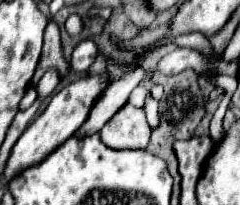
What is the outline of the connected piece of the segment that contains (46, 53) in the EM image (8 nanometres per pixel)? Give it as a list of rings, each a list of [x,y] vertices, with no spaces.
[[[51,20],[45,28],[45,44],[43,44],[43,54],[41,54],[41,60],[39,60],[39,66],[37,66],[37,72],[31,80],[31,86],[35,86],[39,82],[39,78],[43,76],[45,68],[49,68],[49,64],[57,64],[57,68],[61,68],[61,76],[67,72],[69,64],[67,60],[63,58],[63,52],[61,52],[61,40],[59,40],[59,26]]]

